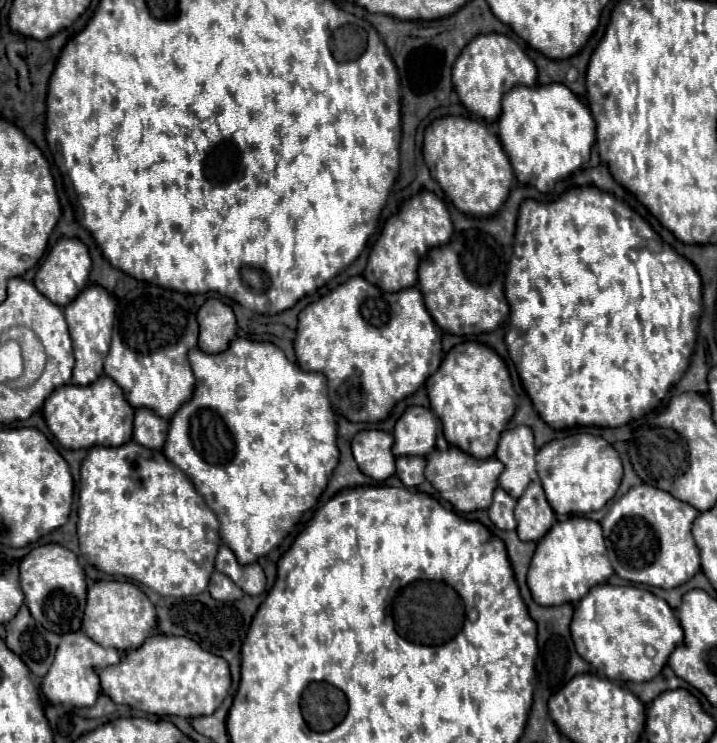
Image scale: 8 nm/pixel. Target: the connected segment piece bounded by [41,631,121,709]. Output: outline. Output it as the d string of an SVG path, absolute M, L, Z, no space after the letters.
M83 631L69 633L61 637L61 645L57 649L55 661L49 669L49 673L43 679L43 693L53 705L71 705L71 707L93 707L97 697L101 695L99 675L97 669L115 665L121 661L121 653L117 649L107 649L91 641Z

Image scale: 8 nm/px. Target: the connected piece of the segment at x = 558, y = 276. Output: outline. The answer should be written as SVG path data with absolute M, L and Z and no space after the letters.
M593 185L571 187L559 199L550 202L537 202L527 199L521 203L513 257L509 263L505 279L505 297L511 309L509 328L505 343L509 352L506 360L512 380L519 379L529 393L539 417L553 429L571 427L621 427L629 421L641 419L645 413L655 409L659 401L665 399L669 389L679 383L689 367L689 359L695 349L697 325L701 315L701 277L683 255L675 253L663 239L649 227L649 223L639 217L631 207L619 201L615 195L599 191Z

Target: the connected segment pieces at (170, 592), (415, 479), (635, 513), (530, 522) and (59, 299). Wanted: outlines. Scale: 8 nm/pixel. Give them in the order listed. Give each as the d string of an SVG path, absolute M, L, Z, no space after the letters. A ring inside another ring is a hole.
M129 441L121 447L91 447L81 463L79 523L77 537L81 555L109 575L121 575L141 583L163 597L189 597L207 589L219 551L219 521L209 511L193 483L173 467L161 451Z
M397 457L397 477L405 487L417 487L425 481L425 457Z
M651 485L631 487L617 499L601 521L605 543L615 573L631 583L673 589L687 583L701 571L699 549L693 541L693 521L699 515L695 507L675 499L667 491Z
M539 481L531 483L519 497L515 507L517 535L521 541L539 541L549 527L553 527L555 513L545 499L545 491Z
M59 239L51 251L47 253L47 257L43 259L37 275L35 275L35 287L55 305L65 307L67 303L71 303L87 285L87 277L89 277L89 269L91 269L91 257L87 247L79 241L79 239Z

